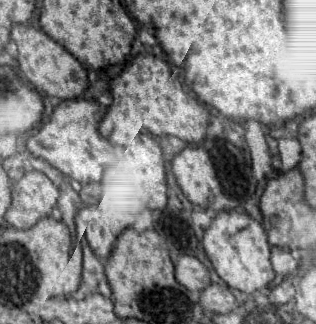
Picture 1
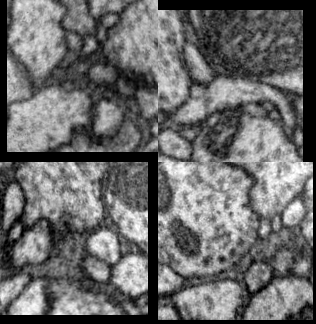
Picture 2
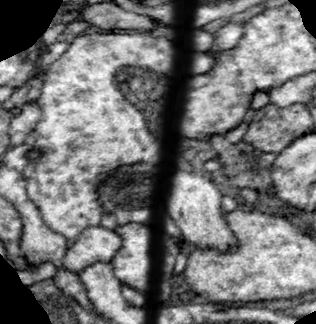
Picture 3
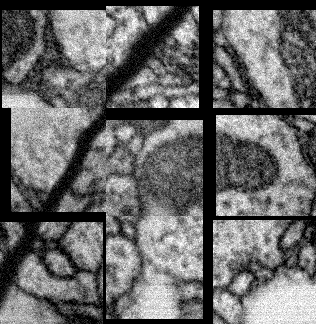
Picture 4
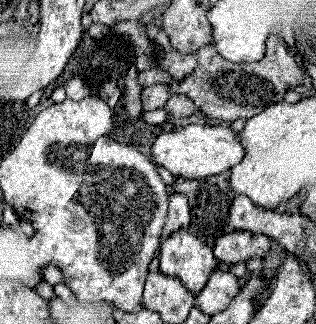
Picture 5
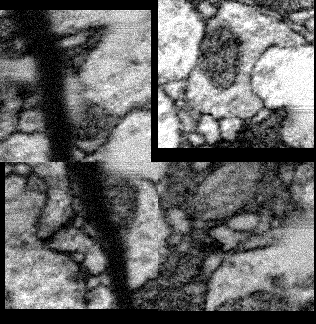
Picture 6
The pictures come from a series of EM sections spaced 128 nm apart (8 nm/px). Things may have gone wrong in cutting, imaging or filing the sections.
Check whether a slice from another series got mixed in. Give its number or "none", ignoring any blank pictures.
1

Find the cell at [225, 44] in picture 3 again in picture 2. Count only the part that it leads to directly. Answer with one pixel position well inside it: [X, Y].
[202, 71]

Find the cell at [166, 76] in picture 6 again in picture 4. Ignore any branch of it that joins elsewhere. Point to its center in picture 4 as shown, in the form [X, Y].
[41, 125]

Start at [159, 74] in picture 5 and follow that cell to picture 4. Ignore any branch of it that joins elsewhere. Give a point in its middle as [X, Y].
[99, 98]

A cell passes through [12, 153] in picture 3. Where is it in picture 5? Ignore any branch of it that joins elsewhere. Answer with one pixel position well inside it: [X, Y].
[61, 291]

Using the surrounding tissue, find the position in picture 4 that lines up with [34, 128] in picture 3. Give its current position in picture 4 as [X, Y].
[260, 257]

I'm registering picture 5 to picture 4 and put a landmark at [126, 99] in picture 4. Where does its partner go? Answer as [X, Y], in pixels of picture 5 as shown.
[149, 123]

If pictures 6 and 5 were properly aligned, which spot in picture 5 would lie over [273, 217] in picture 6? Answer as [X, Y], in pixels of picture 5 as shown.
[96, 17]

